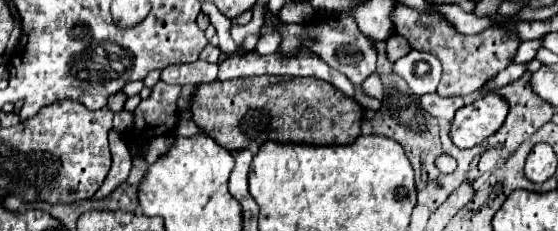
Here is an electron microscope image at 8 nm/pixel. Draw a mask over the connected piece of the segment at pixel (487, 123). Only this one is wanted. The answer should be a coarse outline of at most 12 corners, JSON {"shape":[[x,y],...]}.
{"shape":[[488,92],[462,106],[450,138],[472,148],[506,120],[506,100]]}

